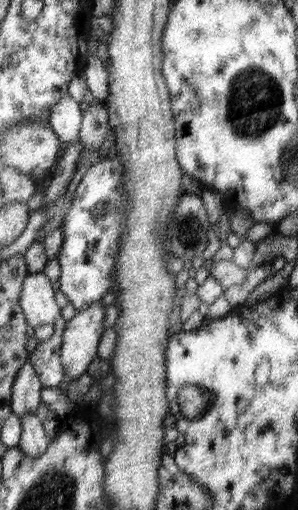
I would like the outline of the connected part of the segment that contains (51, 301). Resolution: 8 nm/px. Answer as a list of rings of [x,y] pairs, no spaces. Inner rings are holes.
[[[41,272],[29,273],[25,278],[21,302],[29,326],[54,325],[60,316],[61,307],[57,304],[52,285]]]

